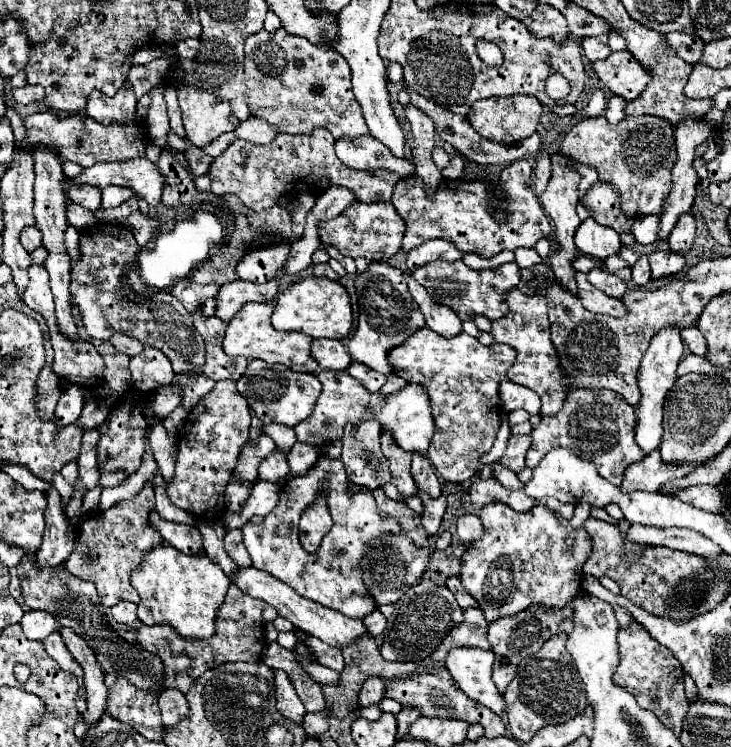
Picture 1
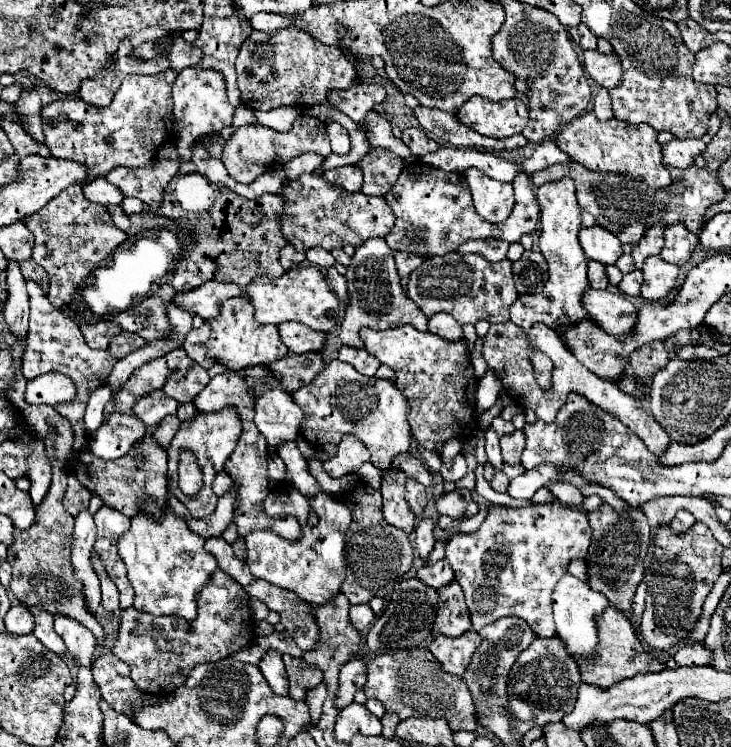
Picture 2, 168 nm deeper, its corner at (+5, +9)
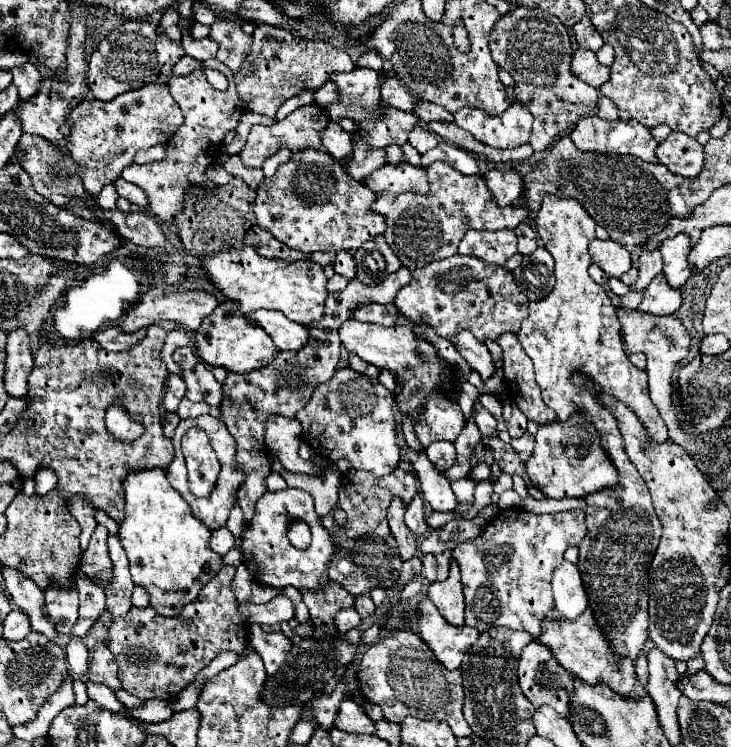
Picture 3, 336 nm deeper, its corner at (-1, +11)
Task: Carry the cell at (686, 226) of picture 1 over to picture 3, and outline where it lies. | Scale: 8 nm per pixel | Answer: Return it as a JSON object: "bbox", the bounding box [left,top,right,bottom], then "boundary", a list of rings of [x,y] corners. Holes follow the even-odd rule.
{"bbox":[660,232,694,288],"boundary":[[[684,232],[674,236],[674,238],[666,238],[660,244],[660,252],[662,252],[662,258],[664,258],[664,270],[662,272],[666,274],[668,284],[674,286],[674,288],[680,288],[694,270],[688,264],[690,250],[692,250],[690,236],[686,236]]]}

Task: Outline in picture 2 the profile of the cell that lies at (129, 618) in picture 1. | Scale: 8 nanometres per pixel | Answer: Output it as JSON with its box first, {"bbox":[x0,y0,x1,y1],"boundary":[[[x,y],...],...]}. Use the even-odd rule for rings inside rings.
{"bbox":[90,550,120,610],"boundary":[[[92,550],[92,554],[90,554],[90,560],[94,562],[92,568],[94,568],[94,572],[98,574],[98,580],[100,580],[100,588],[102,588],[102,606],[104,606],[106,610],[120,610],[120,608],[118,608],[118,590],[116,590],[114,582],[110,580],[110,576],[106,574],[106,568],[100,564],[98,554],[96,554],[94,550]]]}

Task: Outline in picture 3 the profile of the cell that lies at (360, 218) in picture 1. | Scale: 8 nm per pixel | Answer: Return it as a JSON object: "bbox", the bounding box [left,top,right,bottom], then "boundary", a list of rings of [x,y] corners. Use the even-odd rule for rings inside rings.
{"bbox":[254,150,386,252],"boundary":[[[322,150],[294,152],[290,162],[282,164],[272,178],[264,178],[258,186],[254,206],[260,228],[272,232],[280,242],[300,252],[338,252],[352,250],[386,230],[386,218],[368,220],[370,204],[376,194],[364,182],[352,180],[334,158]]]}

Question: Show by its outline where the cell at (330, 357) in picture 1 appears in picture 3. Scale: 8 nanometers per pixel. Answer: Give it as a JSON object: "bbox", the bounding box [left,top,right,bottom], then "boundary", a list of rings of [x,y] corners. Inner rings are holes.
{"bbox":[246,310,310,350],"boundary":[[[258,310],[258,312],[248,314],[246,318],[260,324],[270,334],[270,338],[274,340],[274,344],[280,350],[298,350],[298,348],[302,348],[302,344],[306,344],[306,340],[310,340],[308,328],[298,322],[286,320],[286,316],[282,316],[282,312]]]}

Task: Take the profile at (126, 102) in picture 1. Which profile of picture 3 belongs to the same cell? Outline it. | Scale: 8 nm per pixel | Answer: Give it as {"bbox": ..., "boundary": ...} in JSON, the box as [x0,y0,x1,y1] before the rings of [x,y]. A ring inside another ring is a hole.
{"bbox":[88,12,184,102],"boundary":[[[156,12],[146,20],[124,22],[98,44],[88,64],[88,86],[94,98],[108,102],[128,90],[142,88],[144,84],[168,80],[172,66],[180,60],[184,50],[180,42],[156,36],[156,26],[160,22],[160,16],[162,12]]]}

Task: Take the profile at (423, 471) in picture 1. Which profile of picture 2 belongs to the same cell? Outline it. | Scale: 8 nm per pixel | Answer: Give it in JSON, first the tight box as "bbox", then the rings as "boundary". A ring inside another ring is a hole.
{"bbox":[406,480,426,518],"boundary":[[[408,480],[406,482],[406,502],[408,502],[410,512],[416,518],[422,518],[424,516],[424,508],[426,508],[426,488],[420,486],[418,482]]]}

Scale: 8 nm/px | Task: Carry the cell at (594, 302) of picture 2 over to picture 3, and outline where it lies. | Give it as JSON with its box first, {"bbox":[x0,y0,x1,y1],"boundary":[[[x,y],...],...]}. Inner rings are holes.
{"bbox":[616,308,714,460],"boundary":[[[616,308],[618,312],[618,320],[622,326],[622,338],[626,344],[628,352],[644,352],[648,358],[646,364],[646,372],[648,372],[648,384],[650,384],[650,398],[656,404],[658,412],[662,414],[666,426],[668,426],[668,438],[674,440],[676,444],[682,444],[682,448],[690,454],[690,456],[698,456],[700,460],[710,460],[714,456],[712,448],[700,440],[698,436],[692,436],[690,432],[686,432],[680,426],[680,420],[676,418],[676,414],[672,412],[672,378],[674,378],[674,368],[676,364],[688,354],[690,350],[690,334],[684,328],[684,324],[680,320],[676,320],[674,316],[648,316],[644,312],[638,310],[624,310],[624,308]]]}

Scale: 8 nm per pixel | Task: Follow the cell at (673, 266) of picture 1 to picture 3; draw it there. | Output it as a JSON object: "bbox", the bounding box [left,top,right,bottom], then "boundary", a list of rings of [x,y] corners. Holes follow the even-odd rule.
{"bbox":[638,272,682,316],"boundary":[[[660,272],[644,290],[644,298],[638,310],[650,312],[656,316],[668,316],[668,314],[674,314],[680,308],[680,304],[682,304],[680,290],[670,288],[670,284],[666,284],[666,276],[662,276]]]}

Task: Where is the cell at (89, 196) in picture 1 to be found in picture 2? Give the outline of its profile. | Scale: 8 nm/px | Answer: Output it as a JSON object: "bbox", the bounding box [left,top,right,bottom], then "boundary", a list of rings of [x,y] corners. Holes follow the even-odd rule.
{"bbox":[84,178,124,204],"boundary":[[[96,178],[96,182],[84,184],[84,196],[90,202],[98,204],[122,204],[124,194],[116,190],[114,184],[110,184],[106,178]]]}

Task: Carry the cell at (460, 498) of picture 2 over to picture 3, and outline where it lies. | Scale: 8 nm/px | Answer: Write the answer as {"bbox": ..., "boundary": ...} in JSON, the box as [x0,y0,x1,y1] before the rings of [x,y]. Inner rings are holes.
{"bbox":[408,450,458,512],"boundary":[[[408,450],[408,462],[418,476],[422,496],[430,504],[430,508],[436,512],[452,512],[458,506],[458,500],[450,488],[450,482],[434,468],[426,454]]]}

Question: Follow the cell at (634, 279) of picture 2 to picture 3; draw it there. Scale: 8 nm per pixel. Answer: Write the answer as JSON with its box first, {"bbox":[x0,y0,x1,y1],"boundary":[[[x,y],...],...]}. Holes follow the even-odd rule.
{"bbox":[622,290,644,310],"boundary":[[[630,290],[628,294],[624,294],[622,296],[622,308],[630,308],[630,310],[636,310],[638,308],[638,304],[642,302],[642,296],[644,296],[644,292],[634,292],[634,290]]]}

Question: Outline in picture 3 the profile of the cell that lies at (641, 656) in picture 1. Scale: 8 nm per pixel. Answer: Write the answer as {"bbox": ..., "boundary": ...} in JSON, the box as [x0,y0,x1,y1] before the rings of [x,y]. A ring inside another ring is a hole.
{"bbox":[538,608,638,696],"boundary":[[[590,608],[580,618],[572,620],[572,622],[562,618],[556,610],[552,610],[546,616],[546,620],[542,622],[542,628],[544,628],[544,632],[538,638],[538,642],[550,646],[556,660],[566,670],[576,674],[580,680],[584,680],[588,684],[602,682],[610,690],[618,692],[620,696],[628,696],[632,692],[634,682],[638,682],[634,662],[626,660],[626,656],[614,656],[614,648],[610,648],[610,642],[606,640],[602,628],[598,628],[598,622],[594,622],[594,612]]]}

